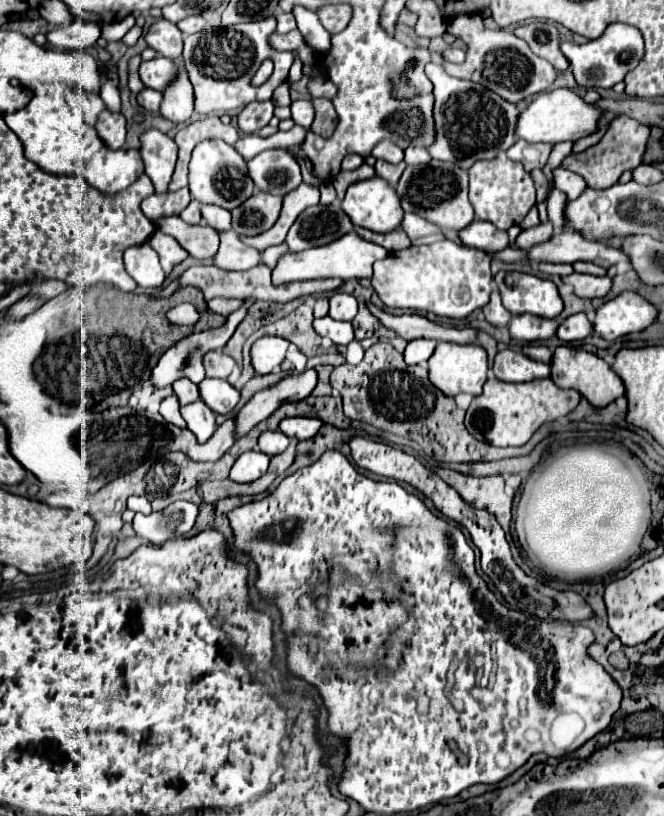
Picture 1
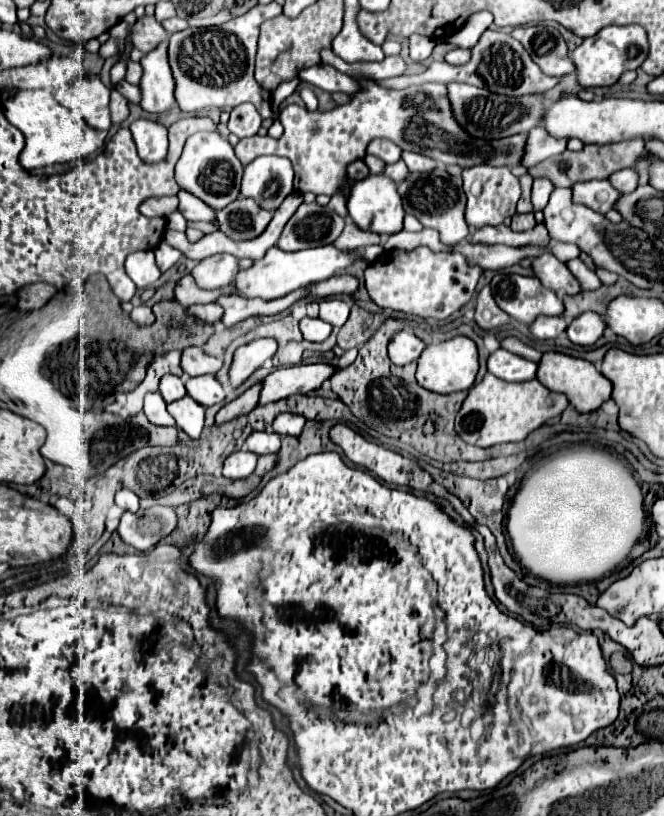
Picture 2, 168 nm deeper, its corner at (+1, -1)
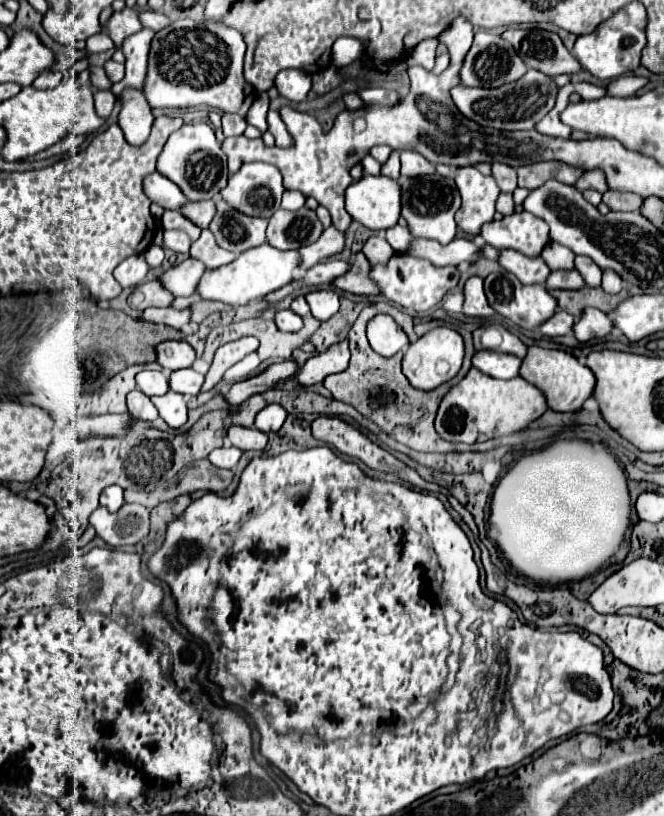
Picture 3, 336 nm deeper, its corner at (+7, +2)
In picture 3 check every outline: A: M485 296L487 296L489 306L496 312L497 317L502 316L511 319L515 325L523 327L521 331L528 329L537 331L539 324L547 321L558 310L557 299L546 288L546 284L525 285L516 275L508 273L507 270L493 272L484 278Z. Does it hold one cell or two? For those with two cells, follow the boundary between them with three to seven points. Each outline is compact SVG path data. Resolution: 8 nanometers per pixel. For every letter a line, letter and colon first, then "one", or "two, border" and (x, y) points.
A: one

